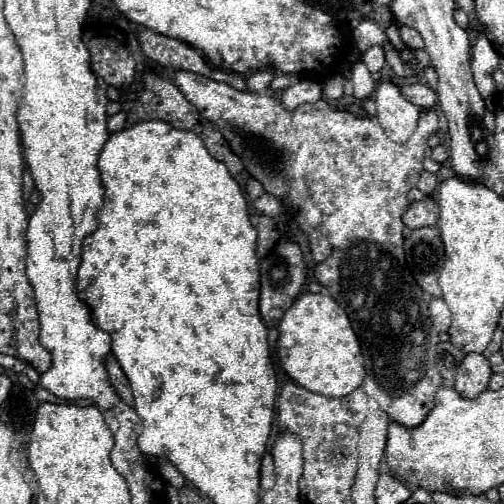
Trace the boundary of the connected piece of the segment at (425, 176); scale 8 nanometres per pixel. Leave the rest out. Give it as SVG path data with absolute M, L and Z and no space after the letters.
M423 172L421 174L421 178L419 178L419 184L417 184L417 188L423 192L423 194L433 194L433 190L439 186L439 180L437 180L437 176L435 174L431 174L431 172Z

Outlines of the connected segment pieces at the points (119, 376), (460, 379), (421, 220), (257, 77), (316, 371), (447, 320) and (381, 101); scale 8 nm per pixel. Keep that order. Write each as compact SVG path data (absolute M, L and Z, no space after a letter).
M109 354L109 356L105 358L105 362L107 362L107 372L109 372L111 380L113 380L113 388L117 390L119 398L121 398L123 402L127 402L129 406L133 406L133 392L131 392L129 380L127 380L125 372L121 370L121 366L119 366L117 358L115 358L113 354Z
M467 354L463 358L463 362L457 368L457 380L455 380L455 390L463 396L463 398L475 398L479 396L491 378L491 370L489 370L489 362L483 354Z
M433 198L411 202L407 212L403 214L403 222L411 230L421 226L433 226L437 224L437 220L439 220L439 204Z
M255 72L255 74L247 80L247 88L249 88L251 92L263 92L263 90L269 88L271 80L273 80L273 74L271 74L271 72Z
M305 292L279 321L279 360L285 372L301 386L323 396L347 396L363 384L365 362L345 310L325 294Z
M433 298L433 302L429 304L429 312L431 312L431 318L433 318L433 326L439 332L449 330L449 326L451 326L451 310L445 304L443 298Z
M383 82L377 86L375 102L377 118L385 134L397 144L407 142L407 138L415 132L415 126L419 122L419 108L407 102L401 88L391 82Z

